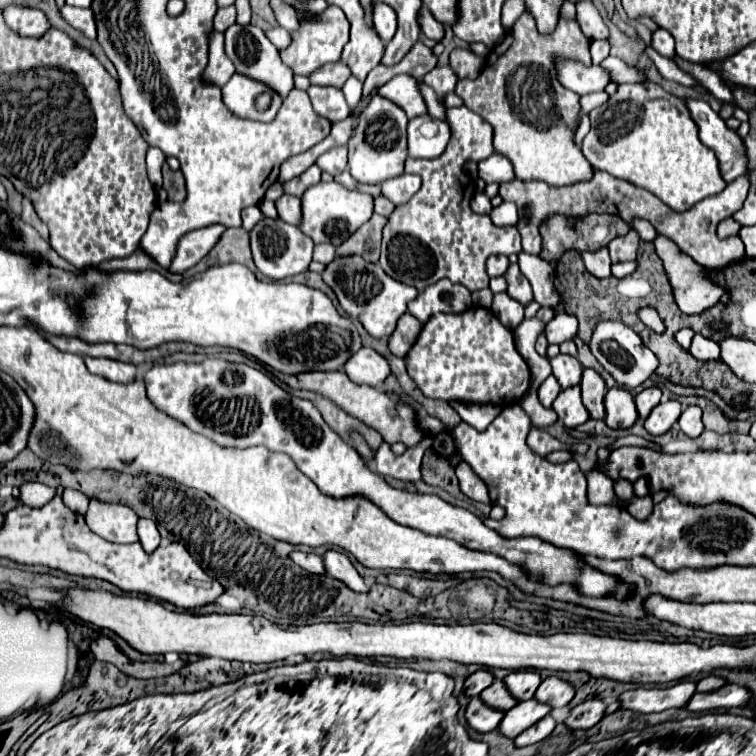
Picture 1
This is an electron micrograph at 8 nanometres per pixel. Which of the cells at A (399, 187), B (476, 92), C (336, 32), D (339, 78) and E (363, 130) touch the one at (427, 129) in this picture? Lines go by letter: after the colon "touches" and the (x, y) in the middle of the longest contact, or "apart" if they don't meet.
A: apart
B: apart
C: apart
D: apart
E: touches (406, 138)

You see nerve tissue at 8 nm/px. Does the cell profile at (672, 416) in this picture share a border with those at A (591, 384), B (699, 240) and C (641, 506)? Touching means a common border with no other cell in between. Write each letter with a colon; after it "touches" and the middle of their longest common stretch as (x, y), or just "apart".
A: apart
B: apart
C: apart

